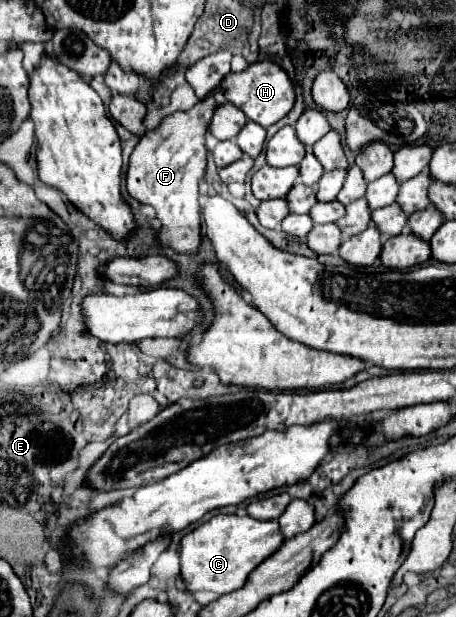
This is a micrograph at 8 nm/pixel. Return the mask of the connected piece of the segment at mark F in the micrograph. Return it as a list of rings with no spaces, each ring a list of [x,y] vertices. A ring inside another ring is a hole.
[[[208,94],[192,110],[166,116],[156,132],[142,136],[130,156],[126,190],[134,200],[156,208],[156,218],[162,222],[158,240],[178,252],[196,252],[200,246],[200,182],[208,164],[206,132],[216,108],[214,94]]]

